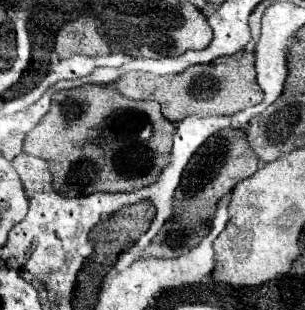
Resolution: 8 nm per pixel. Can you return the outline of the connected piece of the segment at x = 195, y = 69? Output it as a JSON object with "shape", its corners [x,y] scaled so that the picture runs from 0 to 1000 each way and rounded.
{"shape":[[[797,161],[777,168],[770,181],[738,181],[738,187],[685,200],[685,206],[626,213],[626,219],[613,219],[574,245],[502,245],[502,239],[469,239],[469,232],[423,232],[377,265],[377,284],[397,310],[430,316],[430,323],[508,323],[508,329],[521,329],[528,361],[534,361],[534,374],[548,374],[554,394],[587,394],[613,374],[652,374],[652,381],[757,374],[757,368],[790,361],[797,348],[836,342],[862,323],[862,297],[849,290],[849,277],[836,265],[836,181],[823,168],[797,168]]]}

